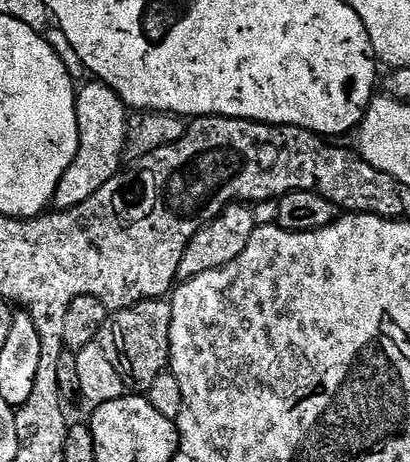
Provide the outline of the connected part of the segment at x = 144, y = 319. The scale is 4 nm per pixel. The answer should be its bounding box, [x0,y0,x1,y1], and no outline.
[99,300,171,391]

